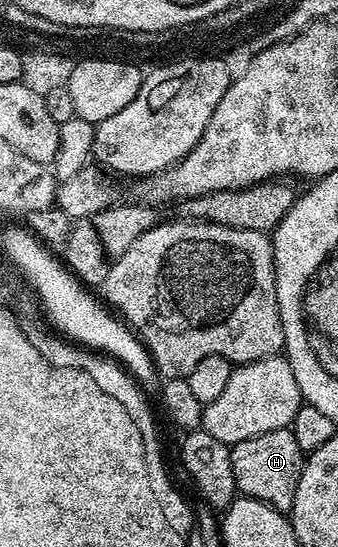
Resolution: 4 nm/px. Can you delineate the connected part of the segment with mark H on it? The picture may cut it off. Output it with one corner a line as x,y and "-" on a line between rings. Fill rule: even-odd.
288,428
249,437
231,447
235,490
240,496
256,499
284,513
290,512
293,497
297,497
297,481
301,481
304,458
305,453
301,445
297,445
297,437
293,437

